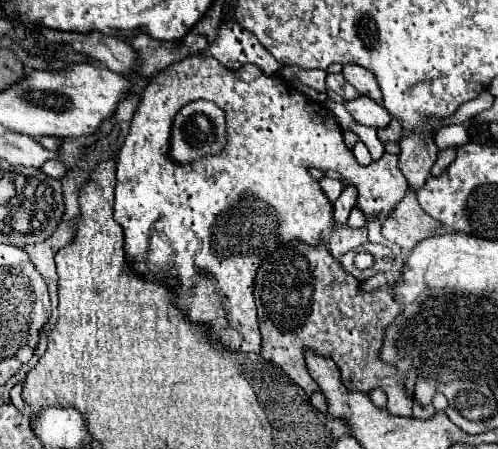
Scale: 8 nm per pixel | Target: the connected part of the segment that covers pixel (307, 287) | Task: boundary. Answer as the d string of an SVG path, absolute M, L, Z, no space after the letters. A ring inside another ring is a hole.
M288 244L272 252L258 268L254 298L262 334L262 356L278 364L308 396L320 392L316 380L310 378L304 358L312 350L334 360L346 388L368 394L380 388L388 396L386 410L390 414L414 416L414 376L406 376L378 358L384 328L402 312L402 306L384 288L372 294L362 292L360 282L342 272L340 262L330 256L324 244L318 248Z

